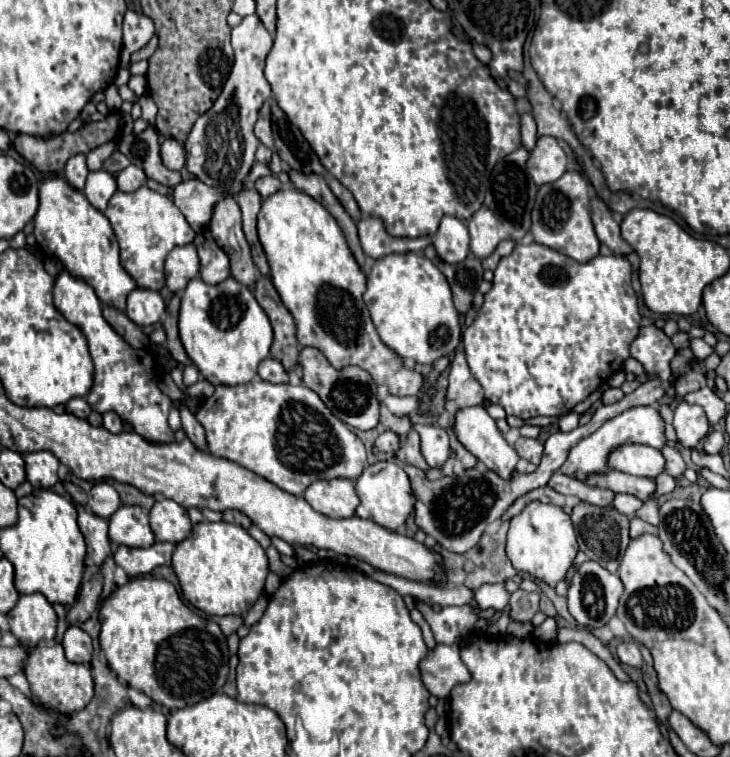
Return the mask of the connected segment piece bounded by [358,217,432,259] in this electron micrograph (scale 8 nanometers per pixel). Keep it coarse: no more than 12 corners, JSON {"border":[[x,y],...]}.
{"border":[[376,217],[358,221],[364,253],[380,259],[390,253],[420,253],[432,243],[390,237]]}

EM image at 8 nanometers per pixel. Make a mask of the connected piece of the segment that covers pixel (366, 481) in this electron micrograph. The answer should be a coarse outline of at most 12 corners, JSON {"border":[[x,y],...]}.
{"border":[[368,465],[356,515],[396,531],[414,511],[406,471]]}

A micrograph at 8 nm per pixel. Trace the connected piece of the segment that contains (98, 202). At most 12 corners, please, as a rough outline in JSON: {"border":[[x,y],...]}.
{"border":[[100,169],[88,175],[84,195],[92,207],[104,211],[116,181]]}

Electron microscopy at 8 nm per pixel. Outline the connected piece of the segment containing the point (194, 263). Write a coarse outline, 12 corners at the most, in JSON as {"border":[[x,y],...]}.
{"border":[[196,247],[168,253],[166,287],[182,291],[198,275]]}

